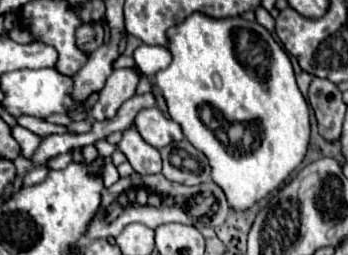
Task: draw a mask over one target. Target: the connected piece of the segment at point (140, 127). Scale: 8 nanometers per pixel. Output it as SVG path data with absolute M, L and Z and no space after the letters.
M157 106L141 110L135 116L133 126L141 134L141 138L155 148L163 148L163 146L167 146L171 142L179 142L183 138L179 124L173 122L171 118L167 118Z

